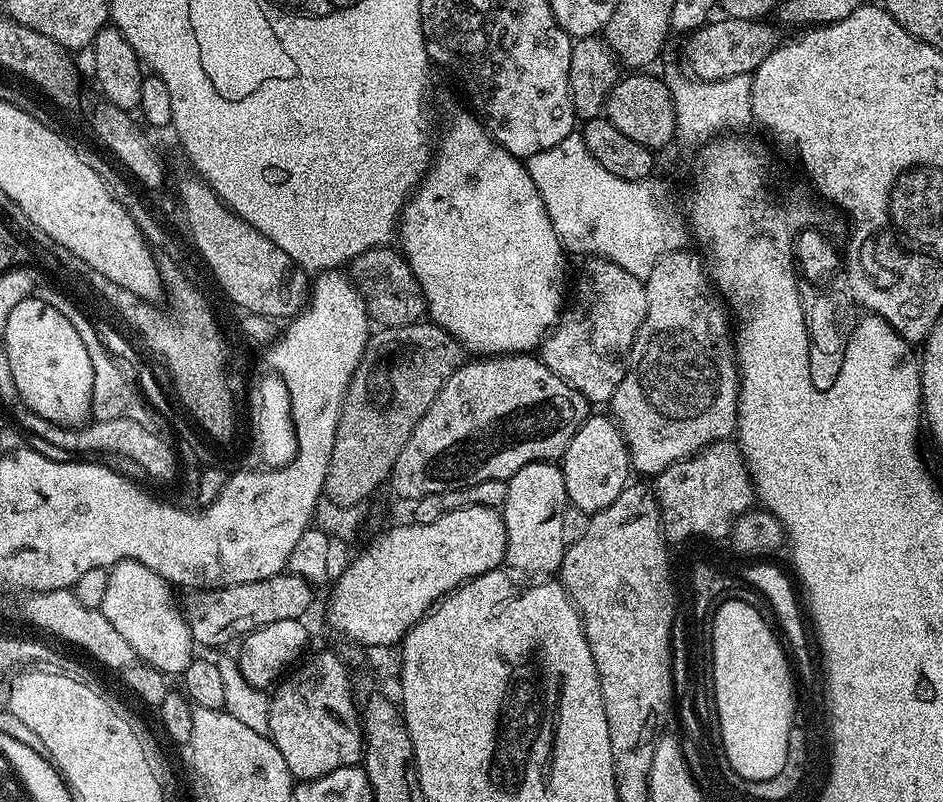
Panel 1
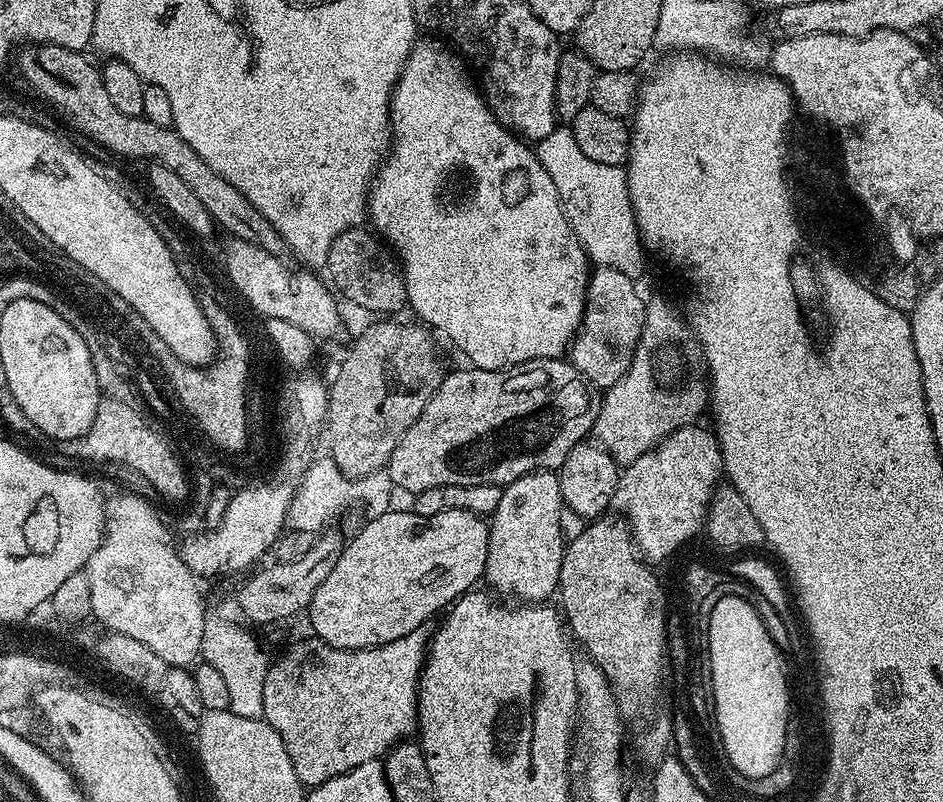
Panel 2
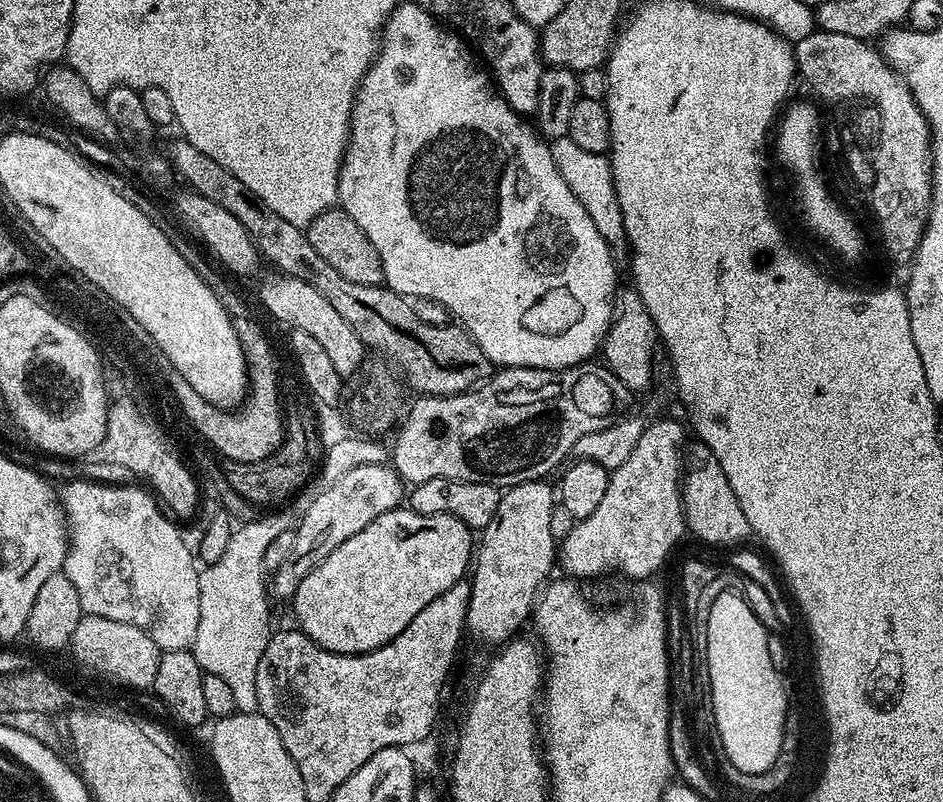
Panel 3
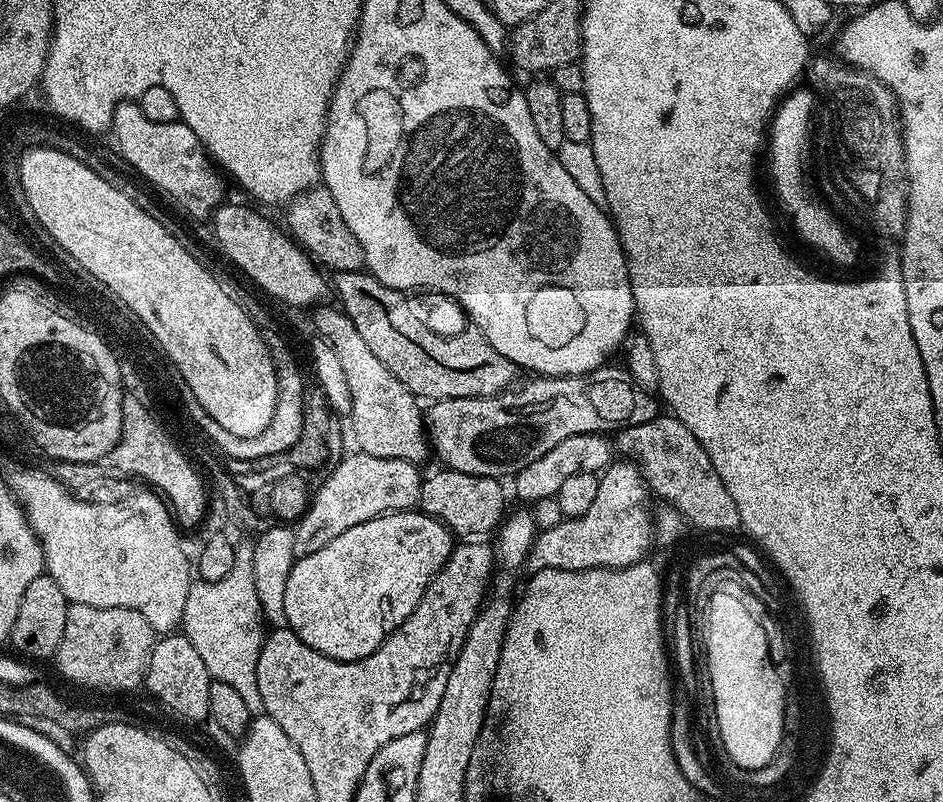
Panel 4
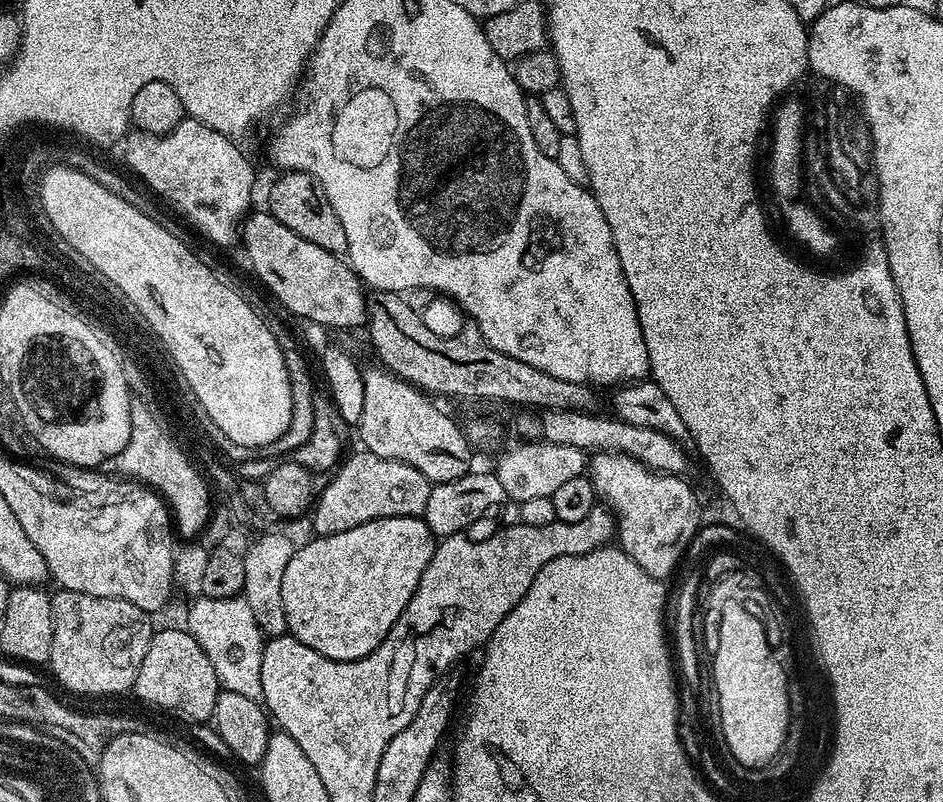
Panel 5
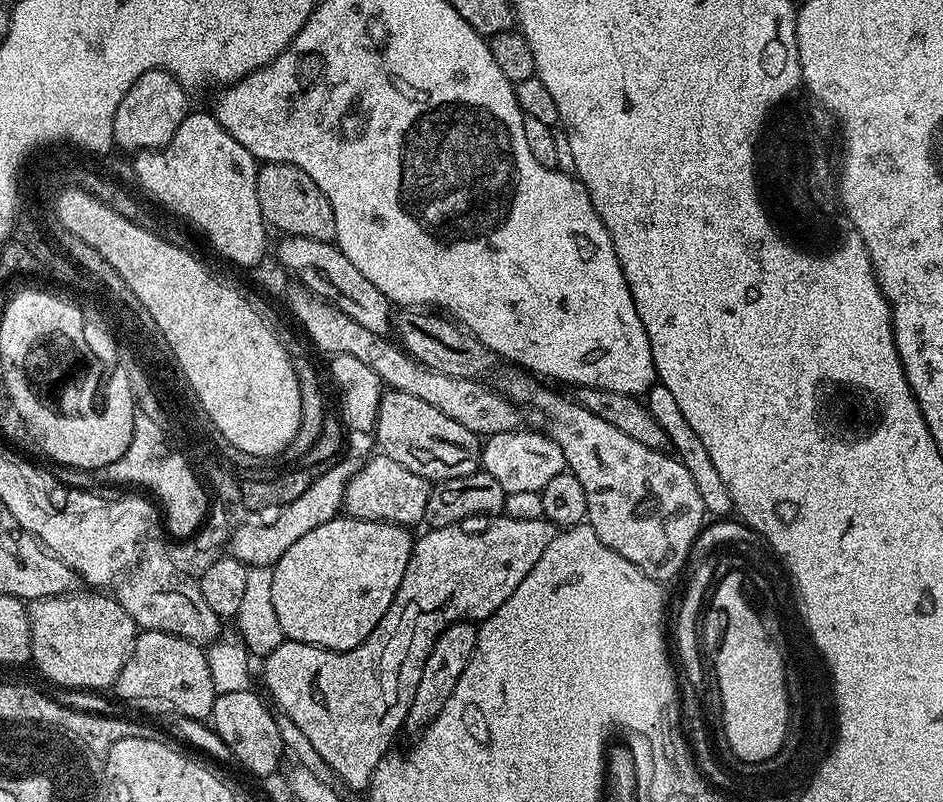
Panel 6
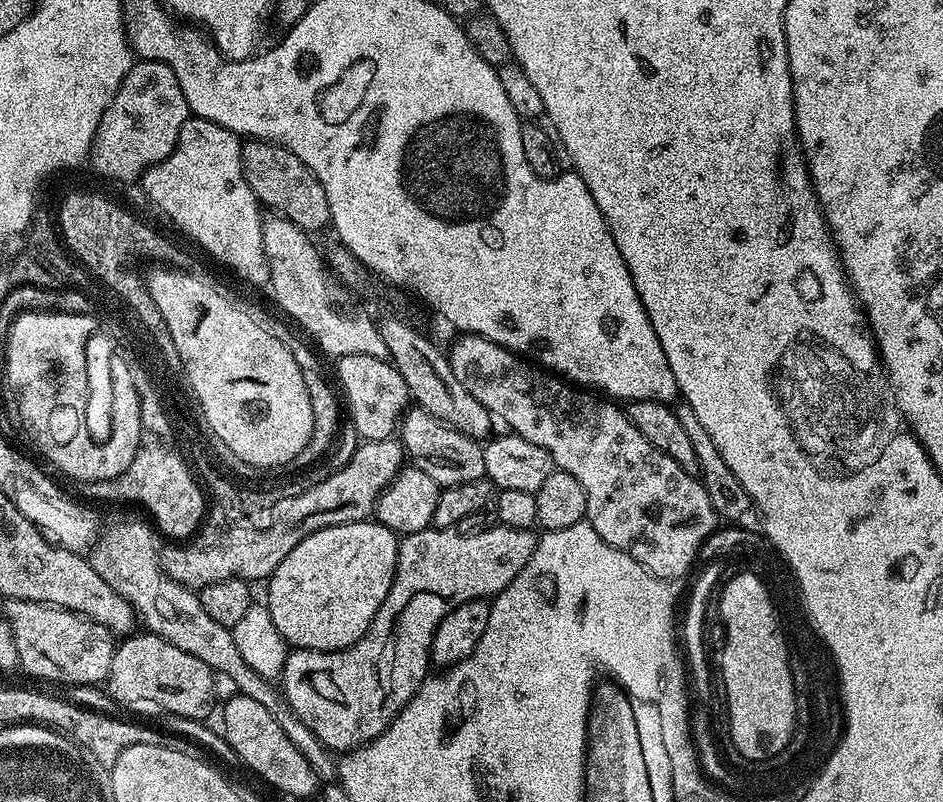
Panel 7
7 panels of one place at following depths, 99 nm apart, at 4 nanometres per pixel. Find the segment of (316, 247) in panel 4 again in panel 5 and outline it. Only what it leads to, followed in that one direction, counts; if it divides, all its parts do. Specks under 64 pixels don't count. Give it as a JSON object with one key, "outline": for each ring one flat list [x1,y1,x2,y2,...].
{"outline":[[288,170,280,174,268,192,266,208,274,218,278,218,278,222,282,222,282,226,294,230,294,234,306,238,306,242,314,242,314,246,322,246,322,250,337,254,347,253,346,230,342,227,338,214,334,214,330,198,326,198,322,186,312,173]]}

